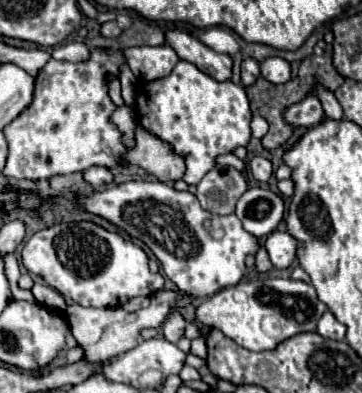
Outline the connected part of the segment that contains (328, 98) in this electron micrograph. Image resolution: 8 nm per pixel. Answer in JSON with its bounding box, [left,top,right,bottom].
[314,86,344,120]

